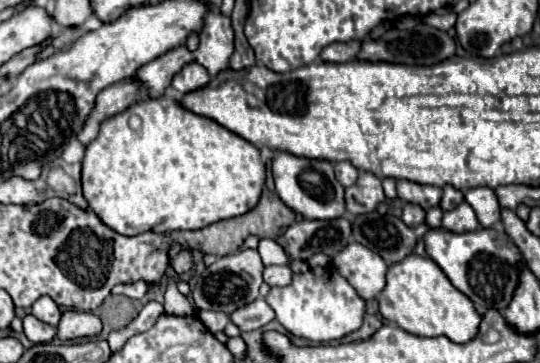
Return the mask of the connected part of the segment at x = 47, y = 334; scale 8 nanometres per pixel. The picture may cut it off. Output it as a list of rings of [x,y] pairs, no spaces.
[[[26,315],[22,319],[24,325],[24,333],[32,343],[50,343],[56,337],[56,329],[38,321],[34,315]]]

